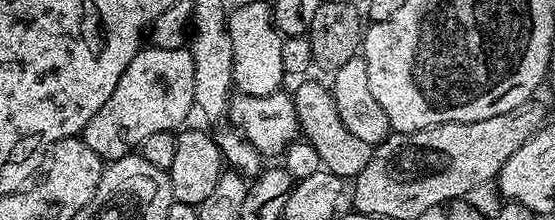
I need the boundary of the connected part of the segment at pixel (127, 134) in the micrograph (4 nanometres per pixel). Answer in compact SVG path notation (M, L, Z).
M143 46L131 59L129 66L125 66L125 74L121 74L117 90L109 94L109 102L105 102L105 106L101 106L101 110L89 118L81 139L103 161L120 160L122 156L132 155L139 144L149 138L149 134L175 132L180 126L186 125L187 115L194 108L193 58L190 51L186 47L161 50L154 46Z

